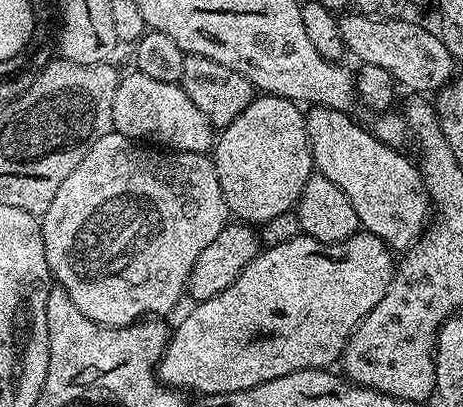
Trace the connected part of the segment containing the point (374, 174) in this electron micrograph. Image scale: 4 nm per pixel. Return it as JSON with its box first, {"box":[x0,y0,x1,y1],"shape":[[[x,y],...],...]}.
{"box":[305,106,431,253],"shape":[[[310,106],[305,111],[307,137],[316,174],[327,177],[327,181],[339,185],[339,189],[347,193],[347,201],[351,201],[357,214],[357,222],[364,230],[379,237],[379,241],[387,244],[390,251],[404,253],[421,240],[421,234],[425,232],[431,218],[431,204],[425,182],[421,179],[418,164],[414,160],[412,163],[407,156],[401,155],[405,153],[398,148],[389,147],[376,139],[368,126],[360,127],[353,117],[350,112],[330,107]]]}

